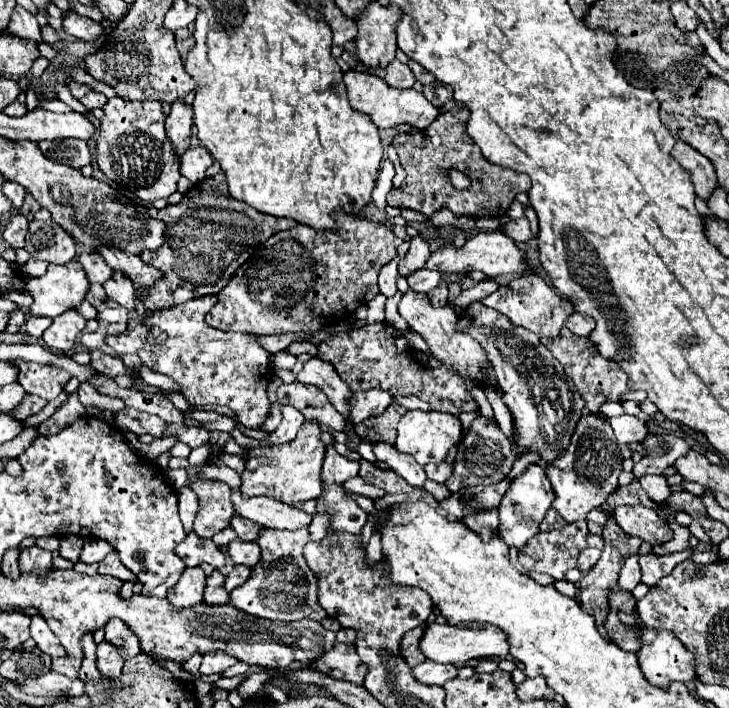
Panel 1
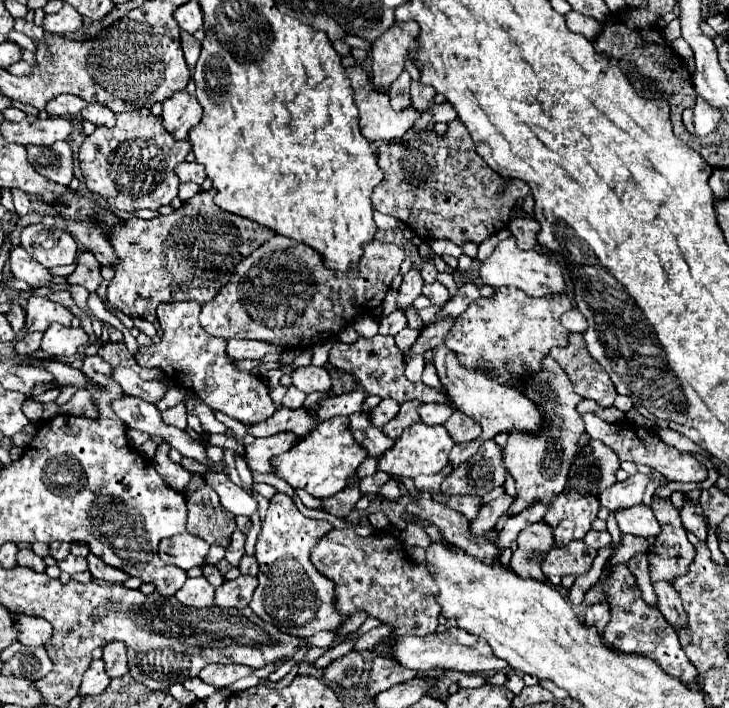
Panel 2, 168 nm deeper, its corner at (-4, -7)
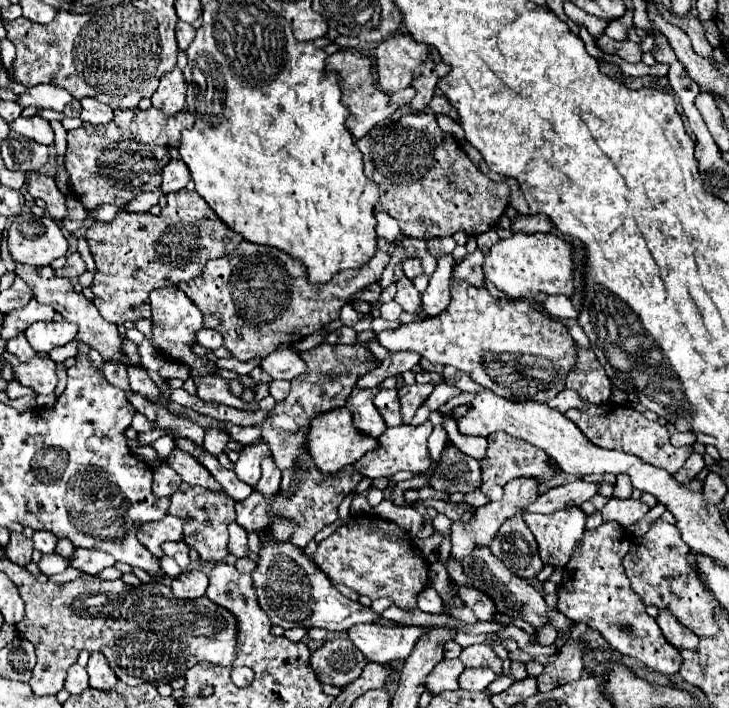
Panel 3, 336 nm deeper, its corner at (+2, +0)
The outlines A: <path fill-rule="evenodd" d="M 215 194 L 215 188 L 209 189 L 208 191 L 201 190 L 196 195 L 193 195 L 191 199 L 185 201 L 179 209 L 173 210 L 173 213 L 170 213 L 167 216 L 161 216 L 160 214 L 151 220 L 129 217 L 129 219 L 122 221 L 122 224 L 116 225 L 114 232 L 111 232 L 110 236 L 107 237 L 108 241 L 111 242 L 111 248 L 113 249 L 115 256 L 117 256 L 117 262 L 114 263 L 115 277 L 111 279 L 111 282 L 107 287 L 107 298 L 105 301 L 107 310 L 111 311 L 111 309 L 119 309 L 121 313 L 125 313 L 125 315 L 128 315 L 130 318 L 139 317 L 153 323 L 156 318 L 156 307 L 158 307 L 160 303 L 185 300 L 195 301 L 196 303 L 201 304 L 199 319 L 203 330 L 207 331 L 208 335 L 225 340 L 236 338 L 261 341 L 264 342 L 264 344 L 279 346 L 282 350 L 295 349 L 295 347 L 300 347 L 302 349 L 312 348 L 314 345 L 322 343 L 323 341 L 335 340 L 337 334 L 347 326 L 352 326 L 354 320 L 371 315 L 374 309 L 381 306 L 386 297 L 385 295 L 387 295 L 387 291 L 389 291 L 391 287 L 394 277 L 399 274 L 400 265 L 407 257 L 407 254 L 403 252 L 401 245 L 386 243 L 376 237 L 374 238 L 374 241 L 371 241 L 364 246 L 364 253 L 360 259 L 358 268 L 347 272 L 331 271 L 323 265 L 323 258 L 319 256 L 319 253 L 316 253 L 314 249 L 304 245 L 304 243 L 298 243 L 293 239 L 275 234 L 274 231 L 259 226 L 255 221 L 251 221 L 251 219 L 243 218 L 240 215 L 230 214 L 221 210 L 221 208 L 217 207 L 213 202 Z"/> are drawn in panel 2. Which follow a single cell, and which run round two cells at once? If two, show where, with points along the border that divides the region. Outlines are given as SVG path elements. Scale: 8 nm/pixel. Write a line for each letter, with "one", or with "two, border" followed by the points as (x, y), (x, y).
A: two, border (275, 235), (247, 254), (229, 272), (227, 281), (214, 296), (201, 304)

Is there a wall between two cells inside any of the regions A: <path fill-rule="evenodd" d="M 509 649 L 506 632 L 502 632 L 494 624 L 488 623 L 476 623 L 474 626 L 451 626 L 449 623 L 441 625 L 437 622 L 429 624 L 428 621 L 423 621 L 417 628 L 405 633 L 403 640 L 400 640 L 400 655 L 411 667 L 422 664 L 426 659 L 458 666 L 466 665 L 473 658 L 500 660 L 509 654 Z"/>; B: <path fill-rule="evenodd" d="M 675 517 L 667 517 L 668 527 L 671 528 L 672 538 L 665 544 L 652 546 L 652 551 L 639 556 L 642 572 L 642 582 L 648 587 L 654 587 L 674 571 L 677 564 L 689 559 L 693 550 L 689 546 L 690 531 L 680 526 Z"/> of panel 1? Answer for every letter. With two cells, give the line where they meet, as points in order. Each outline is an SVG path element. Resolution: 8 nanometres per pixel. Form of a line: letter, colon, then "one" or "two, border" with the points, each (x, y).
A: two, border (429, 624), (419, 638), (419, 649), (426, 658)
B: two, border (689, 549), (664, 554), (655, 554), (652, 550)

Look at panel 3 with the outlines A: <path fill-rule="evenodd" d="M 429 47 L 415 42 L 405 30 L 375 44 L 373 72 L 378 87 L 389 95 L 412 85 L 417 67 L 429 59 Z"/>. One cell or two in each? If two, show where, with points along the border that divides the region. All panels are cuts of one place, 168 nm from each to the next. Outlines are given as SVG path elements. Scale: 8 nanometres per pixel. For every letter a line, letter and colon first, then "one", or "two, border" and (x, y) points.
A: one

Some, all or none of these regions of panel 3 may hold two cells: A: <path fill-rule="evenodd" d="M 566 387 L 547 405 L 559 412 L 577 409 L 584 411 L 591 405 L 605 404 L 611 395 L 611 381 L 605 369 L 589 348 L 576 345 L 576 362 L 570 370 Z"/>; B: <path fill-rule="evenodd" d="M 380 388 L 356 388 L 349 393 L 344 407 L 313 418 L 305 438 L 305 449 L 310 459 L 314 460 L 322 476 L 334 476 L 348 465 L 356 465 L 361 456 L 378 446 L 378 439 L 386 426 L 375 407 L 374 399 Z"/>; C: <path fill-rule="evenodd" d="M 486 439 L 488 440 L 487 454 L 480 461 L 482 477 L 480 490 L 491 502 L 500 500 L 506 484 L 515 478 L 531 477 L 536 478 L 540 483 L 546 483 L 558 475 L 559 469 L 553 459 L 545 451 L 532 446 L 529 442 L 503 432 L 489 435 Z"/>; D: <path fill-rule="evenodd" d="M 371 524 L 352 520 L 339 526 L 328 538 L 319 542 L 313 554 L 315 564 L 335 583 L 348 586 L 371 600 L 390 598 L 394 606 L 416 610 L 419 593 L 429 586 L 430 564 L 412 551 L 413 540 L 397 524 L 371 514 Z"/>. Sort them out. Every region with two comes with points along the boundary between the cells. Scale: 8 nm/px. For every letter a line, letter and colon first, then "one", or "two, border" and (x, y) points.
A: two, border (566, 387), (574, 389), (592, 404)
B: two, border (343, 407), (350, 411), (352, 424), (362, 434), (370, 435), (377, 439)
C: one
D: one

